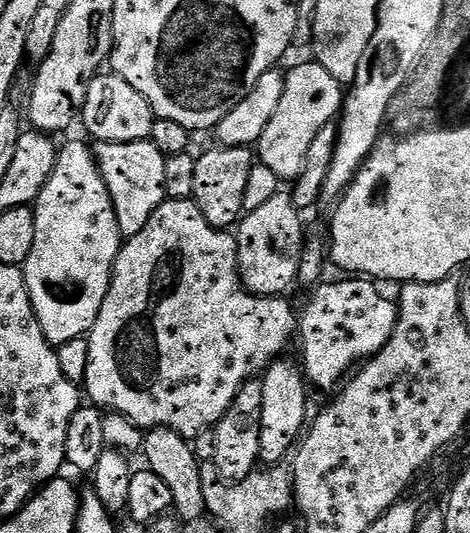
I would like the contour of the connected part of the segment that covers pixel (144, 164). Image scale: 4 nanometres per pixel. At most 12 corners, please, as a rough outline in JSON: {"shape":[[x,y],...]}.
{"shape":[[150,139],[94,146],[119,230],[137,235],[167,197]]}

